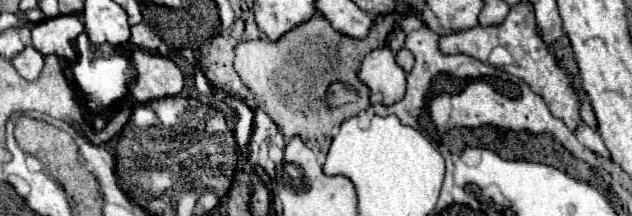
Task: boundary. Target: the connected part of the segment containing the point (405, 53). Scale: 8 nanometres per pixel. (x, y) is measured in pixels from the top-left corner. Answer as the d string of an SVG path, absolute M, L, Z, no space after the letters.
M400 49L400 51L396 53L396 63L408 73L408 71L412 69L412 65L414 65L414 55L412 55L408 49Z

